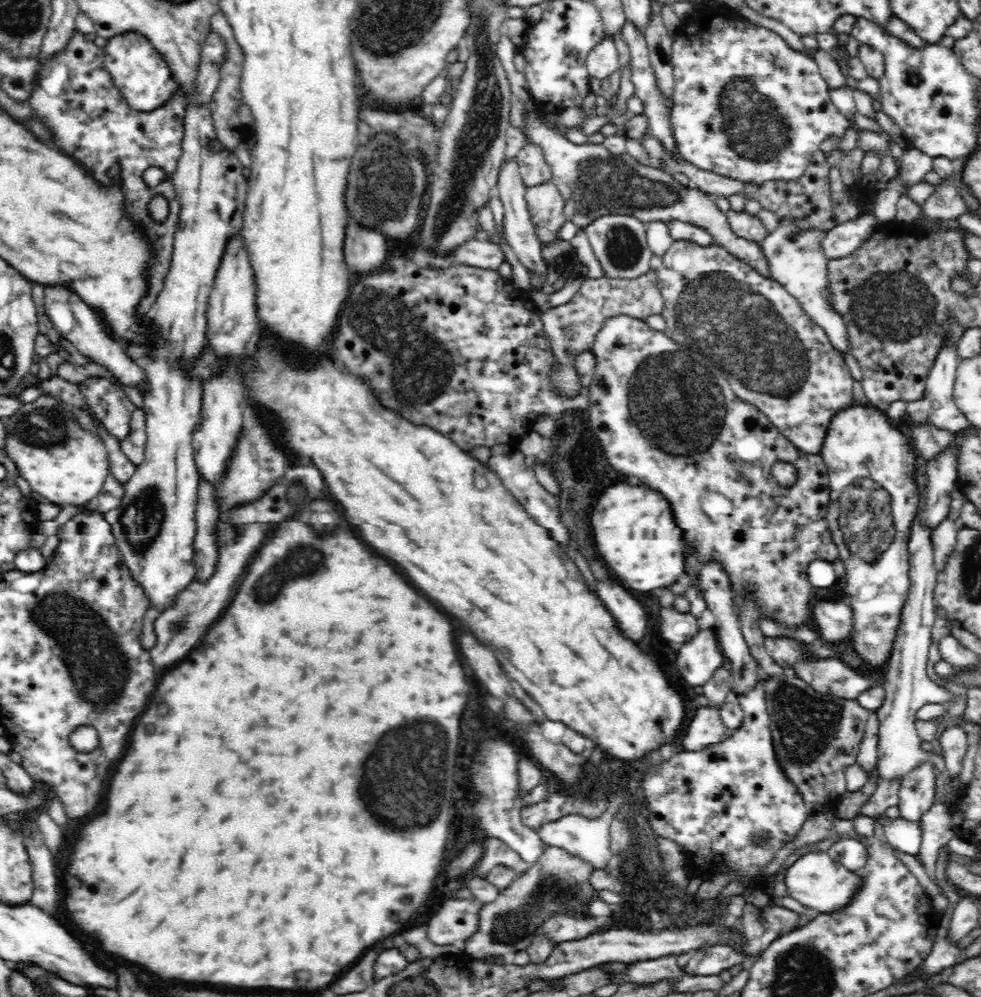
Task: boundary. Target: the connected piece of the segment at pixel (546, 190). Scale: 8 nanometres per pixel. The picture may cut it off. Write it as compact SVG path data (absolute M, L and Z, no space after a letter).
M551 181L529 186L525 192L527 208L530 211L531 224L535 226L535 236L544 242L556 240L556 230L564 224L565 202Z

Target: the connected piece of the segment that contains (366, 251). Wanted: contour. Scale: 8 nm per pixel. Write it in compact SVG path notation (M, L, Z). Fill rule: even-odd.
M350 221L344 238L344 258L353 274L370 274L388 258L386 240L382 234L372 234L370 230L355 226Z

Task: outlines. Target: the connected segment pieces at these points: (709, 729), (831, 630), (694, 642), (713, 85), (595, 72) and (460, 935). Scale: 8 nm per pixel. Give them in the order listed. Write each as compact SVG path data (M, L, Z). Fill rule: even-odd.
M699 707L693 720L689 723L688 732L683 740L686 751L697 751L710 745L717 745L732 736L733 730L722 721L720 708Z
M818 599L814 601L814 622L818 626L818 636L822 634L830 642L845 640L853 629L853 615L847 601Z
M701 629L677 652L677 667L690 686L704 686L718 668L727 664L721 653L714 629Z
M703 4L678 34L680 38L673 42L671 54L674 87L669 119L675 148L686 162L744 183L761 185L768 181L792 181L801 176L814 151L820 150L822 141L834 137L838 144L827 154L829 165L839 172L846 187L861 179L860 164L865 153L860 149L840 147L840 140L849 132L850 121L831 102L828 83L816 61L790 48L774 31L744 24L744 20L732 12L706 10ZM720 16L726 20L726 26L722 30L710 28L710 22Z
M604 38L598 46L594 46L585 60L589 78L596 80L607 79L616 72L619 63L619 54L613 40Z
M453 898L428 922L430 941L437 946L454 946L466 942L479 924L479 908L474 901Z

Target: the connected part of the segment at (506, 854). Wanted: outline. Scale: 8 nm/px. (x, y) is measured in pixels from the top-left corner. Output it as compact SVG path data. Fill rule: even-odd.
M487 837L484 858L474 868L474 875L486 879L492 872L492 868L500 866L500 864L518 872L524 872L531 867L531 863L522 860L520 855L510 849L502 840Z

